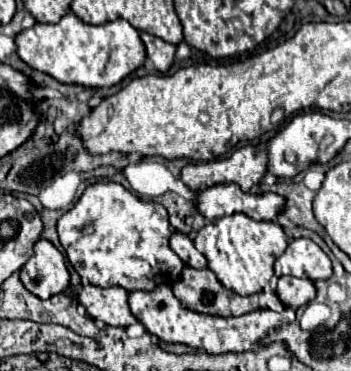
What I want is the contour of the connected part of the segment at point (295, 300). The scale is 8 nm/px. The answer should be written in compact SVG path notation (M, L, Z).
M279 276L275 292L277 292L279 300L283 302L283 306L297 310L299 306L305 306L309 300L315 298L315 284L307 278Z

